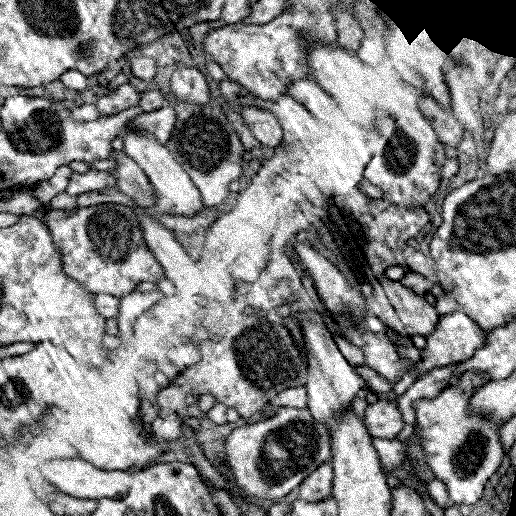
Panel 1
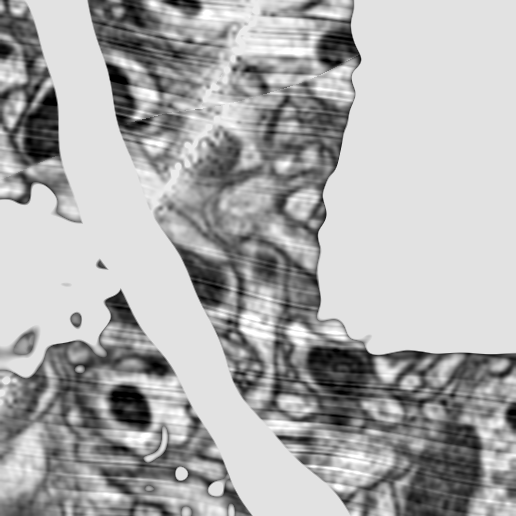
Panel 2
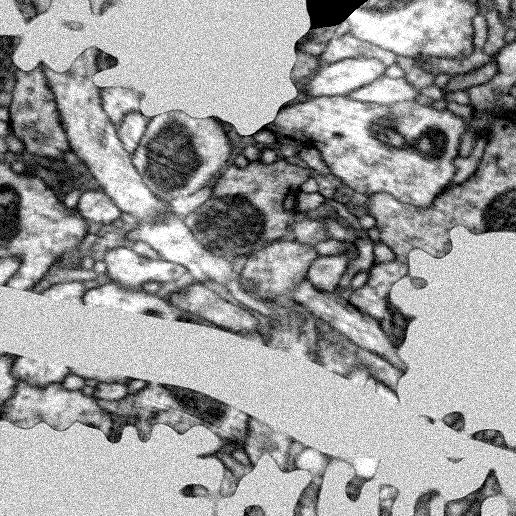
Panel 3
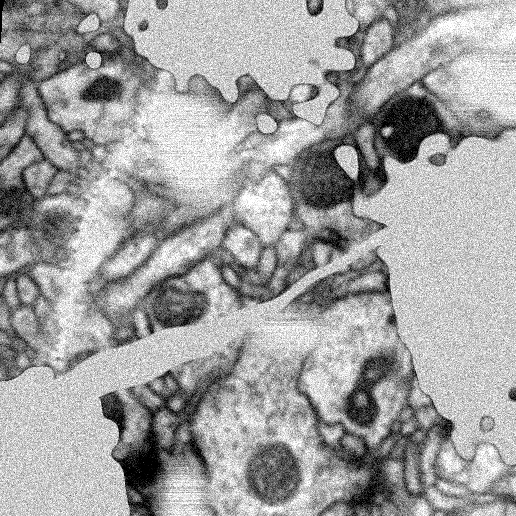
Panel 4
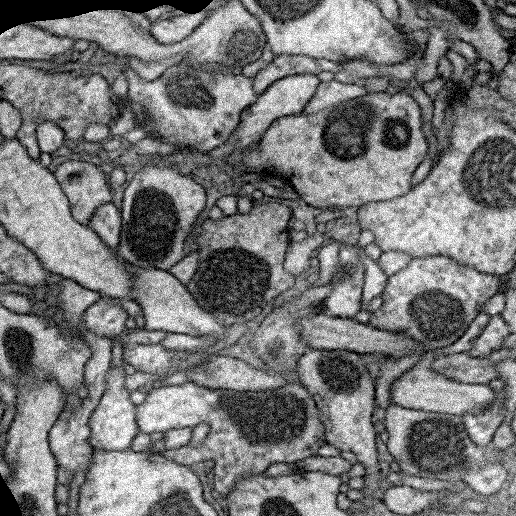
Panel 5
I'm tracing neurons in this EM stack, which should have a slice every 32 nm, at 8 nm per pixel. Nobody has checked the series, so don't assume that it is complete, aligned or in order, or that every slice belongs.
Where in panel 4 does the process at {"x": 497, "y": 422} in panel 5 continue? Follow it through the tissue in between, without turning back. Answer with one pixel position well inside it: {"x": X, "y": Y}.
{"x": 47, "y": 277}

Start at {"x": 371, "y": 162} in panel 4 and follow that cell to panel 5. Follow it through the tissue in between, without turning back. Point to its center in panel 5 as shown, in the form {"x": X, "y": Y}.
{"x": 185, "y": 269}

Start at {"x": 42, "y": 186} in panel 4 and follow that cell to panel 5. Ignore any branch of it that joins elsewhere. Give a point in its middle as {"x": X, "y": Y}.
{"x": 404, "y": 500}

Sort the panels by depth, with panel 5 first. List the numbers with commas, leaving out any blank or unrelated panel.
5, 1, 2, 3, 4

